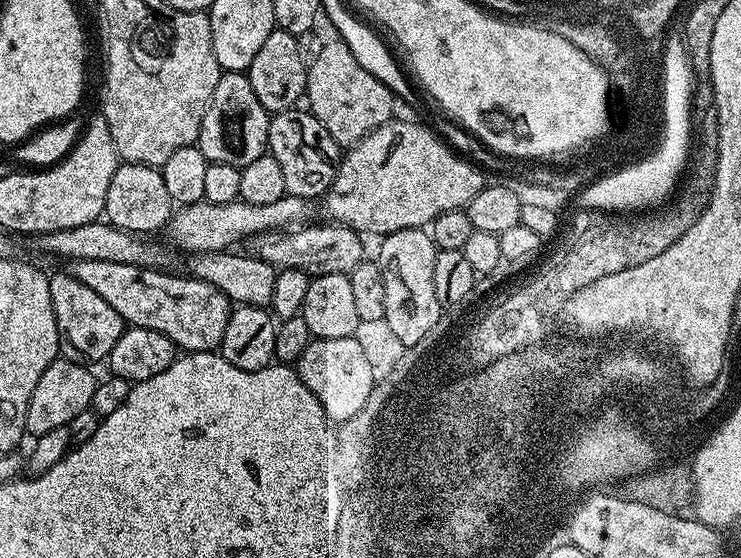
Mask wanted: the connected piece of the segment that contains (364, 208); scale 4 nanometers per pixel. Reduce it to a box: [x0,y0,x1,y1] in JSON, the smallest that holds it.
[322,118,486,238]

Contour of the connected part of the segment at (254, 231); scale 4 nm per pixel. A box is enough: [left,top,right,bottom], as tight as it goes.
[166,194,314,254]

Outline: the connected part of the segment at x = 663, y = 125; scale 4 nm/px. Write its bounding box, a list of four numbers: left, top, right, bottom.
[577,33,695,212]

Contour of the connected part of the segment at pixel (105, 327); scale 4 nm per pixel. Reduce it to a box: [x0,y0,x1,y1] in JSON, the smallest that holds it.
[48,271,126,366]

